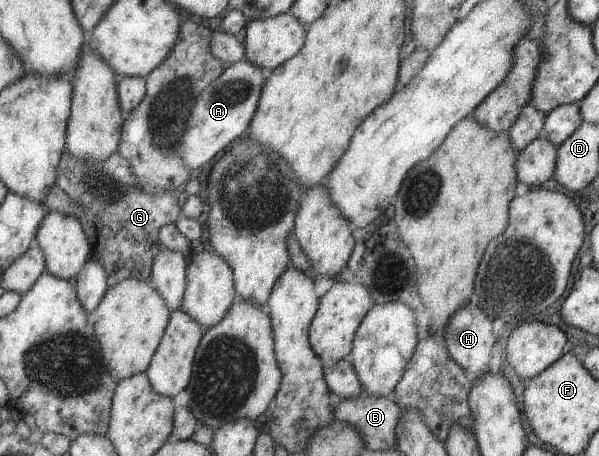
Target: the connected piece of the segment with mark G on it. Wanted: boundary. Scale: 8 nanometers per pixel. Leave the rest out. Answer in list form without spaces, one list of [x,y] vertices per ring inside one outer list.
[[[64,148],[56,164],[54,184],[74,202],[78,210],[78,221],[95,248],[90,257],[103,267],[108,288],[114,287],[119,281],[128,278],[149,282],[153,257],[162,248],[158,241],[159,229],[165,226],[165,223],[175,222],[181,215],[176,192],[165,191],[158,195],[143,192],[136,186],[131,172],[129,163],[121,156],[118,149],[115,149],[109,157],[103,160],[89,162],[71,157],[68,150]]]

